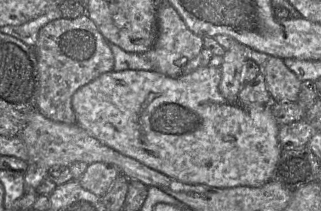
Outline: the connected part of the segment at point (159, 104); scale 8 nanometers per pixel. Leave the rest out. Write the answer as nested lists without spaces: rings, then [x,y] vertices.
[[[206,66],[193,72],[182,74],[179,77],[169,77],[157,71],[123,70],[110,71],[101,74],[95,80],[78,89],[72,96],[72,107],[76,116],[76,124],[92,137],[104,145],[131,157],[147,167],[163,173],[189,185],[208,185],[214,188],[233,188],[238,186],[260,187],[272,180],[278,164],[282,148],[278,140],[279,125],[275,121],[270,105],[242,104],[239,101],[231,102],[224,98],[219,91],[221,81],[220,67]]]

